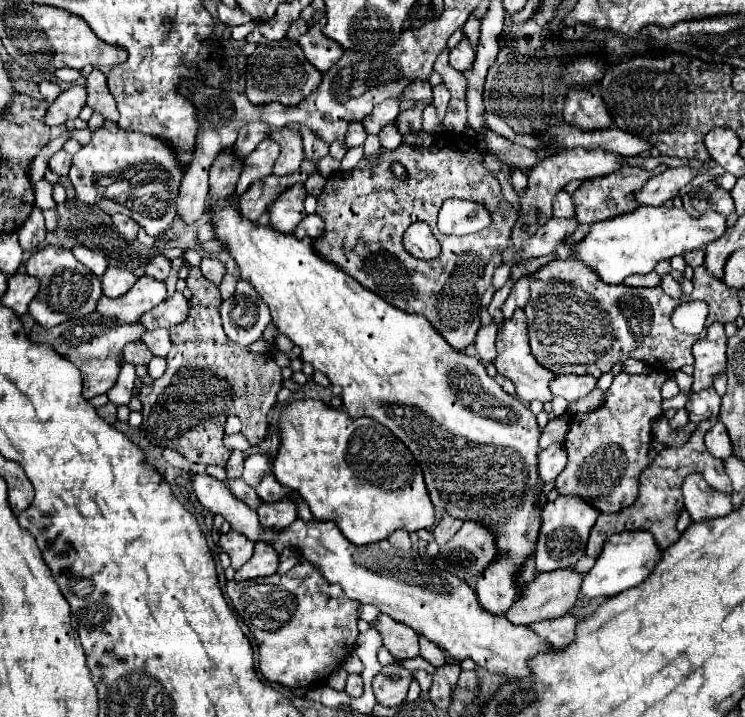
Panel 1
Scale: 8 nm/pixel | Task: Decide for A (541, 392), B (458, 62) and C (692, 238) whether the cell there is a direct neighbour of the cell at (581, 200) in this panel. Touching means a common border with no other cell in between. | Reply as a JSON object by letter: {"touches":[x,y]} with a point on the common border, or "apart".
{"A":"apart","B":"apart","C":{"touches":[614,217]}}

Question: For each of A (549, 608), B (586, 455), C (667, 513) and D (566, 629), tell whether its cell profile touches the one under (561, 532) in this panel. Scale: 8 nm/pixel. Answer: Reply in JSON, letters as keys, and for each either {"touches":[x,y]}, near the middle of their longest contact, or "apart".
{"A":{"touches":[555,569]},"B":{"touches":[582,499]},"C":{"touches":[589,533]},"D":"apart"}

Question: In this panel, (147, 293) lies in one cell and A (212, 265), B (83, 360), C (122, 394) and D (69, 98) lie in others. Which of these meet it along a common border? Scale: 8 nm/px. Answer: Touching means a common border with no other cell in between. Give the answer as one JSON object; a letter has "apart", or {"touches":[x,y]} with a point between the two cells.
{"A":"apart","B":{"touches":[115,318]},"C":"apart","D":"apart"}

